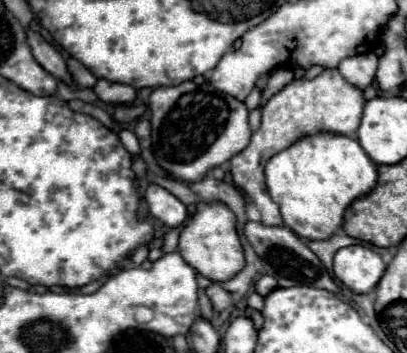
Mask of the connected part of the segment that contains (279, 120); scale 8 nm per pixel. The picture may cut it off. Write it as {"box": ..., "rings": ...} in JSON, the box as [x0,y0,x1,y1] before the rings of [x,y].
{"box":[229,69,365,225],"rings":[[[337,69],[323,71],[321,75],[309,81],[295,79],[265,103],[261,127],[251,135],[249,145],[229,161],[233,183],[255,203],[255,207],[261,213],[261,221],[265,225],[283,225],[279,207],[269,199],[265,187],[265,175],[263,175],[265,163],[273,155],[277,155],[277,151],[283,151],[285,147],[289,147],[289,143],[297,143],[297,139],[303,139],[305,135],[317,135],[317,133],[335,133],[347,137],[355,135],[361,121],[363,105],[365,105],[363,93],[357,91],[357,87],[345,83],[345,79],[341,79],[341,73]]]}

